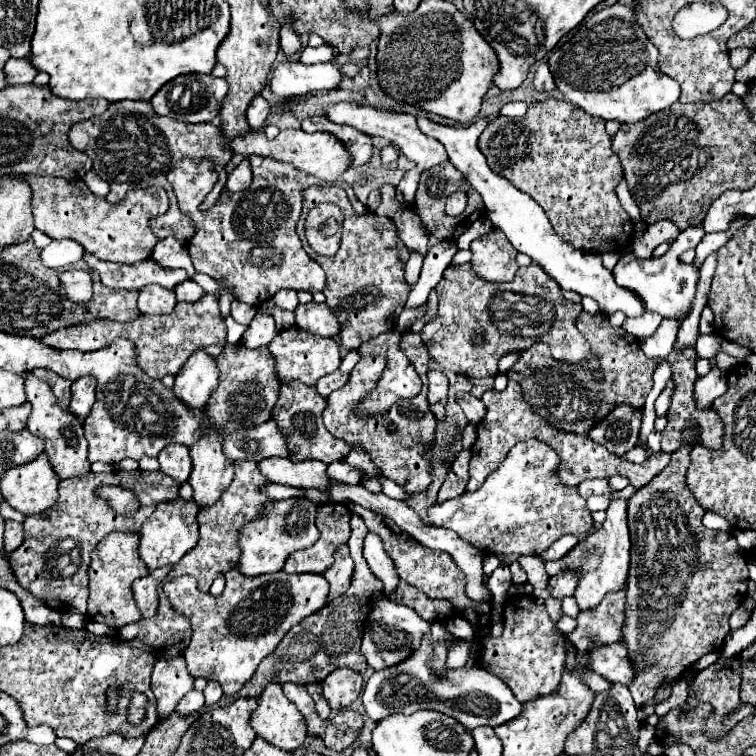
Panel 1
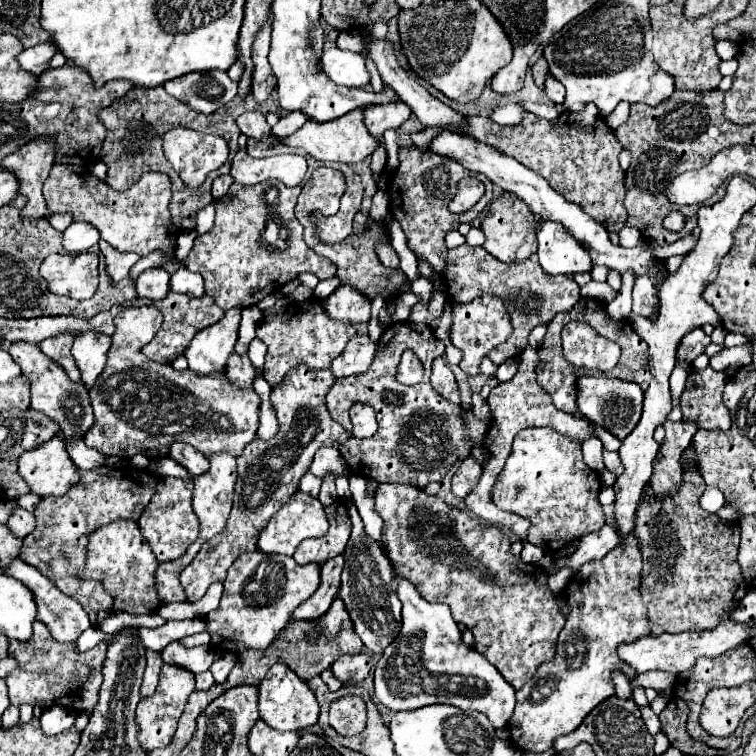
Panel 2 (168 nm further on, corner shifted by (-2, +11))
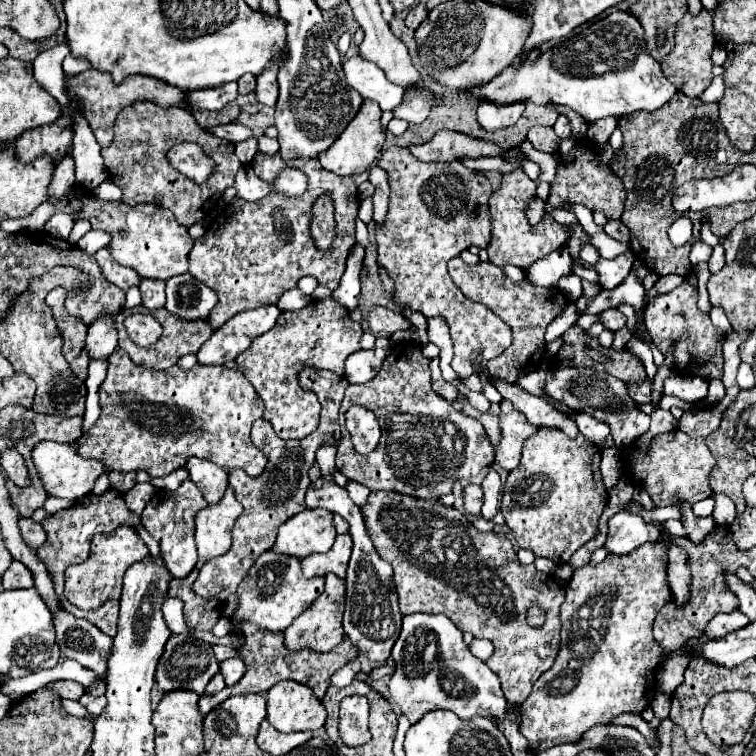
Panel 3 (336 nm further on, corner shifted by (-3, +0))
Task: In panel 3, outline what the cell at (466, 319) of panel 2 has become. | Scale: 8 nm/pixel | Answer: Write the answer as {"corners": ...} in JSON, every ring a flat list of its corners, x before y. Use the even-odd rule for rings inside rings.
{"corners":[[389,147,381,153,377,159,377,165,387,171,389,175,389,211,383,221,383,225,375,227,377,237,377,263,387,271,387,275,395,283,395,291,391,295,393,303,399,309,411,309,423,313,427,319,431,317,443,317,451,331,451,341,455,345,455,357,453,367,457,375,469,377,477,365,501,355,513,341,511,329,487,307,481,303,469,301,451,281,447,273,447,261,451,257,457,257,461,251,469,249,471,245,477,245,485,249,491,241,491,223,489,223,489,197,493,193,489,179,473,169,463,167,459,161,451,163,423,163,411,155,405,147]]}

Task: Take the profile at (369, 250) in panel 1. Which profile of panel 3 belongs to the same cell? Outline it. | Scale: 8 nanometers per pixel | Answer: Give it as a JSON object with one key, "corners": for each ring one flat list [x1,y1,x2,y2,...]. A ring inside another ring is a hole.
{"corners":[[321,197,313,207,313,223,311,237,321,251,333,243,335,232,334,207,327,197]]}

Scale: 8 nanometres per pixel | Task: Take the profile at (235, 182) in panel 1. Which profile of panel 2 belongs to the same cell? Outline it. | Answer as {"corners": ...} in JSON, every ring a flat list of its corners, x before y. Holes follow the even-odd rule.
{"corners":[[238,150,232,160,232,170,236,182,258,184,268,178,276,178,286,186,296,186,306,176,306,158,300,154,278,154,267,158,252,158,246,150]]}

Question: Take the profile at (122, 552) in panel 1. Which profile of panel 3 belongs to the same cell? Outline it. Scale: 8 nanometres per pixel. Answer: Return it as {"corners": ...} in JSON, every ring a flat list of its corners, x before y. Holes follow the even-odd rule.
{"corners":[[119,525,111,533,97,533,91,541,91,557,85,563,67,567,65,597,69,599,71,605,83,611,93,611,93,609,99,609,109,599,119,599,119,591,123,587,123,575,127,567,137,563,139,559,145,559,147,555,149,555,149,549,133,527]]}

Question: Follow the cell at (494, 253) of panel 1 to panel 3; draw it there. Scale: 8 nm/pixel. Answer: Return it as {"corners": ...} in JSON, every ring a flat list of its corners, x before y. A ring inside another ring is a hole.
{"corners":[[517,167,511,173,501,175,501,187,491,195,489,199,489,209,491,209,491,229,493,229,493,239,487,247,489,251,489,261,493,265,517,265,517,267,527,267,527,263,533,263,535,259,549,255,551,251,565,247,571,231,563,225,559,225,551,213,543,215,539,225,531,225,525,215,525,207,537,197,537,181,531,181,521,167]]}

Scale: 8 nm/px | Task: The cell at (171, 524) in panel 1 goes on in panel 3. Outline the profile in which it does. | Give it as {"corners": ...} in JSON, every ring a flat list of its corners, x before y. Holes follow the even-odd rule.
{"corners":[[187,479,181,483,177,491,159,489,155,491,153,499,143,511,141,523,145,529,159,541,163,559,171,571,173,577,187,577,191,569,197,565,197,547,195,547,195,515,207,507,207,501,203,499,199,487]]}

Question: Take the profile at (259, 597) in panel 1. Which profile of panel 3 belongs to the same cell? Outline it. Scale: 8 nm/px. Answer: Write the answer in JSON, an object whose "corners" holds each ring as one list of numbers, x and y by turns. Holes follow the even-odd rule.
{"corners":[[275,551,261,553,243,583,237,589,239,595,239,607,233,615,233,631,239,631,239,621,247,619,255,623,257,627,269,629,269,631,283,631,287,629,297,615,301,615,313,601,323,593,325,577,303,577,301,571,301,559,295,559,291,555,279,555]]}

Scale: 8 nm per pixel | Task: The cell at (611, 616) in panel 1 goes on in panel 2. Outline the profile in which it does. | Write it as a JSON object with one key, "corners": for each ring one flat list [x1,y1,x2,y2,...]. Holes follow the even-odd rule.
{"corners":[[630,536,622,548,614,548,614,552,608,552,602,560,586,564,586,568,582,568,582,572,578,572,578,576,574,576,568,582,564,594,568,594,566,598,570,602,570,614,566,618,566,626,558,636,556,658,550,664,542,664,538,668,538,674,534,674,534,678,528,680,528,684,522,690,516,692,516,708,512,718,508,720,508,730,510,740,518,748,522,748,524,752,544,752,554,746,554,740,558,736,574,732,594,706,598,706,602,700,614,694,614,686,610,680,612,668,620,668,628,678,636,676,634,672,630,672,630,668,626,668,626,664,618,660,616,646,620,642,630,642,648,634,646,608,638,592,640,572,642,572,640,550,636,538]]}

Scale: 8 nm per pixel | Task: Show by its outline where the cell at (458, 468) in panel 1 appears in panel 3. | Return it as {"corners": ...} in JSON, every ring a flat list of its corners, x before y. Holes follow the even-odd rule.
{"corners":[[467,485,465,487,465,511,471,515,479,515,483,505,483,491,479,485]]}

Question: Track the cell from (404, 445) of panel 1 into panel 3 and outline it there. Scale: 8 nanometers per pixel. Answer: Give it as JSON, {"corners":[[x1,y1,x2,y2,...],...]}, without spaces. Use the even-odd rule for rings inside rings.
{"corners":[[399,343,397,347,383,363,383,369,377,373,377,377,365,385,349,385,345,391,345,399,339,411,339,423,345,423,345,411,359,403,363,407,371,407,371,411,379,417,381,423,381,441,379,447,369,455,359,455,349,435,345,435,345,427,341,427,341,441,337,447,337,469,347,477,363,483,365,487,373,489,387,489,397,491,403,495,419,497,419,499,439,499,447,493,451,493,453,483,457,479,469,479,471,475,479,475,483,467,489,467,495,459,493,445,489,443,489,437,485,435,483,425,467,417,461,411,455,411,441,395,437,395,431,389,431,371,429,371,429,359,423,357,421,347,417,343]]}

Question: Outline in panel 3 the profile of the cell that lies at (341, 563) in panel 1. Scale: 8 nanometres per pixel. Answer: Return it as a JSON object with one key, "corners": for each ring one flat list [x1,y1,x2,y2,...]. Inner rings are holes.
{"corners":[[325,575,327,583,325,583,325,593,321,593,313,605,303,611,285,631,285,647,289,651,299,651,299,649,311,649,317,653,329,653,333,651,345,637,343,631,343,611,345,611,345,583,341,579,337,579,337,575]]}

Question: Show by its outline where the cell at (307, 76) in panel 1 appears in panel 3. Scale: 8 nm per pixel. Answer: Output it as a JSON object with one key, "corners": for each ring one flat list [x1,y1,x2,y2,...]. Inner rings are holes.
{"corners":[[351,57,345,61,345,79,347,83,363,97,373,99,381,105,383,111,393,111,397,105,401,105,405,87,391,83,383,71,371,61,365,61,363,57]]}

